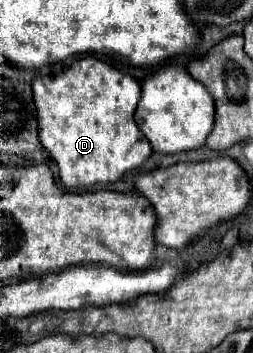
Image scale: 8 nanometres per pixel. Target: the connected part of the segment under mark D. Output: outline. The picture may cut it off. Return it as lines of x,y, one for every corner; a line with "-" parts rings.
93,56
75,60
59,74
33,78
39,140
57,162
67,188
115,182
151,156
151,146
133,120
139,96
141,86
133,76

